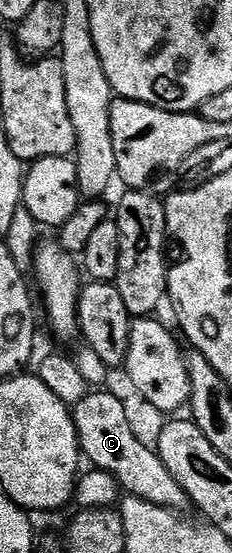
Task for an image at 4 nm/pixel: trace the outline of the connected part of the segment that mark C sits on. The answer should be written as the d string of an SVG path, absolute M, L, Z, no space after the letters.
M104 389L90 390L79 403L72 408L73 424L77 430L77 440L81 442L81 453L86 460L89 459L101 471L110 471L116 482L122 488L126 487L128 494L138 499L147 499L152 503L157 503L160 507L169 507L172 511L178 513L184 512L190 506L187 493L183 489L183 485L179 485L179 481L175 481L175 477L171 477L171 469L167 469L167 465L163 465L163 461L158 457L156 450L147 445L143 445L139 438L135 437L135 432L131 429L131 424L127 421L126 410L119 398L113 397L109 391Z

